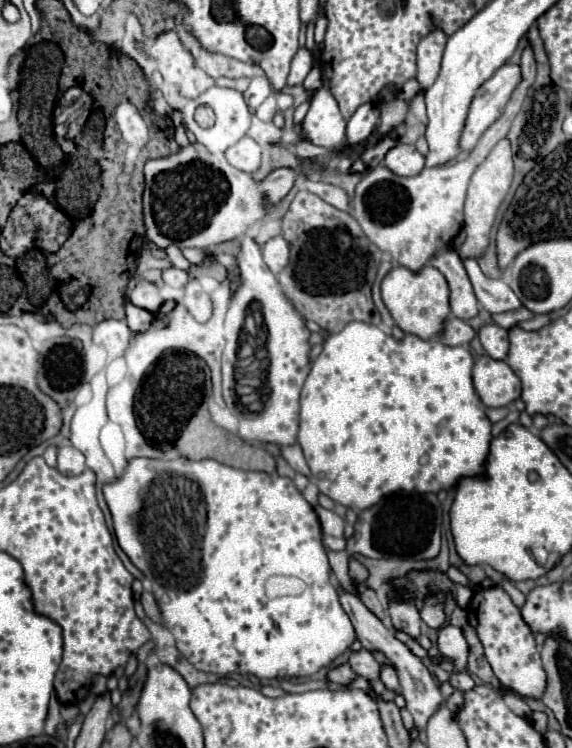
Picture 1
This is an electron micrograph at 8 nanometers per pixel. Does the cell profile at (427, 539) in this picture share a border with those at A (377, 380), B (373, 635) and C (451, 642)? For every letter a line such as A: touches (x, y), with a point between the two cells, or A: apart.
A: touches (396, 492)
B: touches (347, 589)
C: apart

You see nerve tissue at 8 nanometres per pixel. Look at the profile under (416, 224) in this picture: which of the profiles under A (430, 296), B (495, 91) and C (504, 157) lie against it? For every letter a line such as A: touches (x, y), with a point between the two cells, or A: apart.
A: touches (413, 271)
B: touches (502, 112)
C: touches (470, 178)

